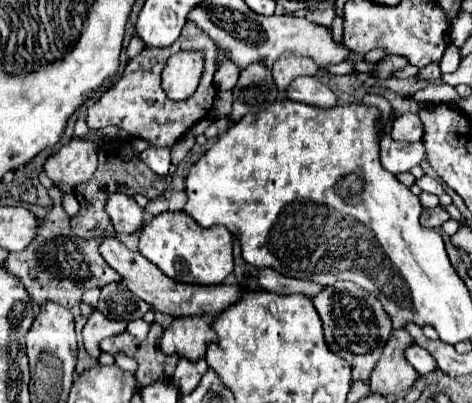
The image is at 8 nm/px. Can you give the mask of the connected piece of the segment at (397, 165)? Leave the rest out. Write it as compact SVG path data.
M382 134L378 144L382 166L392 174L410 172L412 166L418 166L422 160L426 160L422 142L396 142L388 134Z

